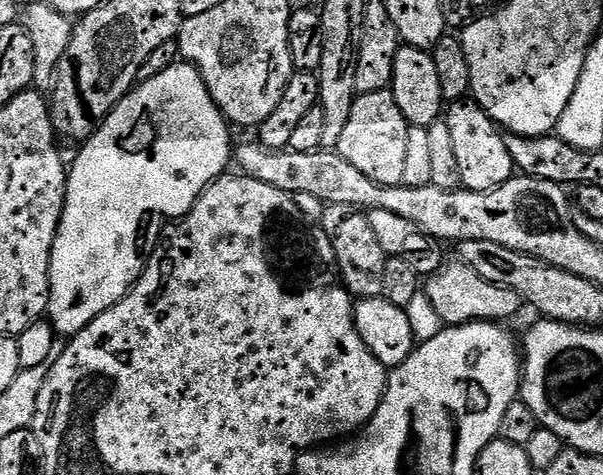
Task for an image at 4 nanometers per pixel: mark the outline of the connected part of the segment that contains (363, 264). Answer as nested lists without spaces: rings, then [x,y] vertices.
[[[327,205],[320,224],[334,248],[341,284],[345,285],[351,297],[381,297],[384,291],[384,263],[388,255],[384,247],[380,247],[376,231],[372,231],[369,216],[351,205]]]

